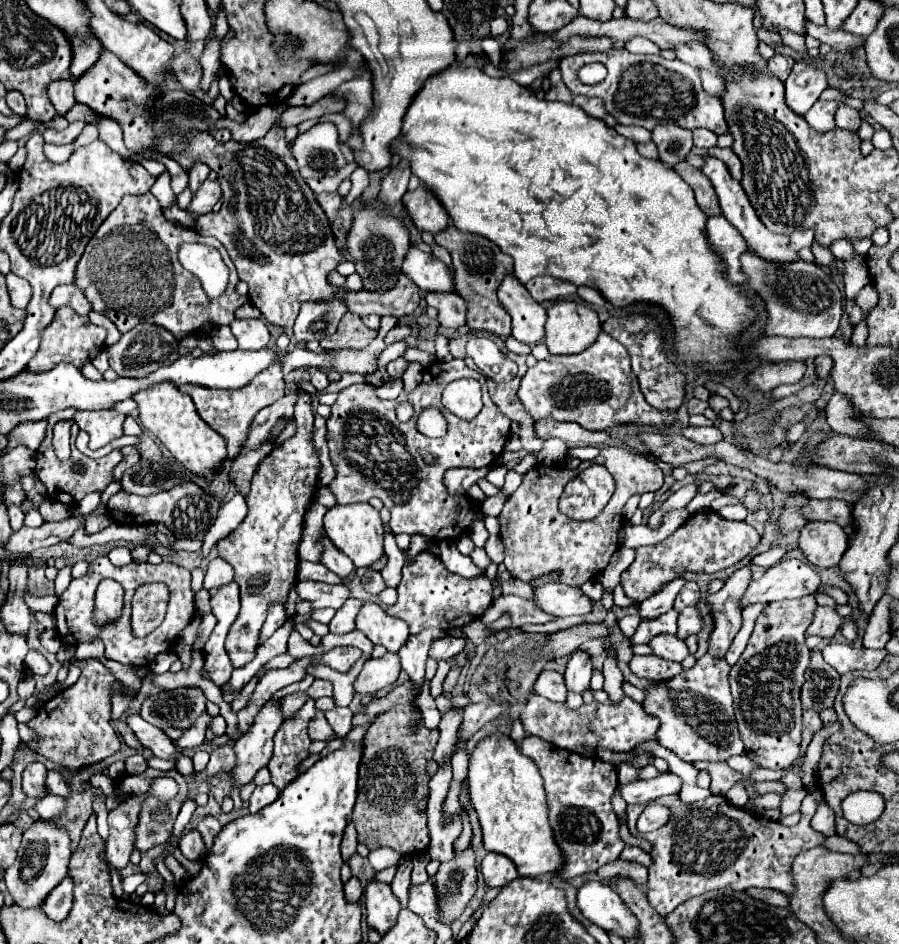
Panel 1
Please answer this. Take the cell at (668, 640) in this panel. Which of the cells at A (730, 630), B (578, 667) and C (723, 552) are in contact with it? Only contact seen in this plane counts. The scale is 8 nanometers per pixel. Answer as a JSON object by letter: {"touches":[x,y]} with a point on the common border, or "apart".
{"A":"apart","B":"apart","C":"apart"}

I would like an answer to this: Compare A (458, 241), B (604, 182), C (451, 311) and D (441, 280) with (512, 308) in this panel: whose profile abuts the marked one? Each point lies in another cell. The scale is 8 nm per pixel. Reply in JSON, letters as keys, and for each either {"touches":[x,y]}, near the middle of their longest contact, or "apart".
{"A":{"touches":[501,304]},"B":{"touches":[518,279]},"C":"apart","D":"apart"}

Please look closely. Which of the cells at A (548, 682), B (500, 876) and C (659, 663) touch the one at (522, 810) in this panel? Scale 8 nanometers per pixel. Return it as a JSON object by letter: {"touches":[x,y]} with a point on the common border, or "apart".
{"A":"apart","B":{"touches":[507,857]},"C":"apart"}

